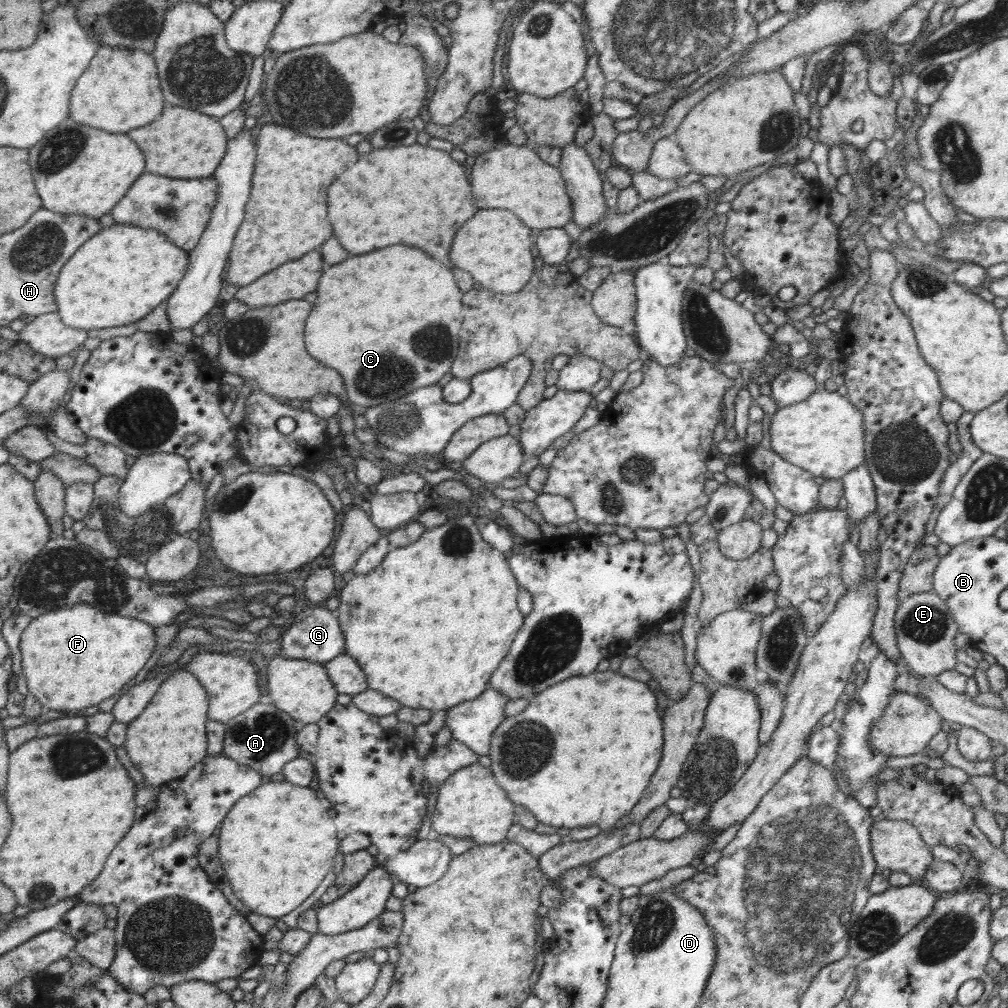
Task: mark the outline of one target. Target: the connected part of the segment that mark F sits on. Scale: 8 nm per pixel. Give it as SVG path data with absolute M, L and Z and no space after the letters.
M74 604L70 608L60 608L32 618L20 637L22 674L26 677L29 694L40 702L45 711L52 709L56 712L88 708L114 696L144 668L157 645L155 627L136 618L100 612L90 604Z

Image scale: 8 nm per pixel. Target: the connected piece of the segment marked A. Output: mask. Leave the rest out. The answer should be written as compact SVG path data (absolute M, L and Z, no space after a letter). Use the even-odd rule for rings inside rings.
M264 700L225 723L226 735L221 754L270 777L282 772L284 764L301 755L295 740L297 731L296 720L272 702Z

